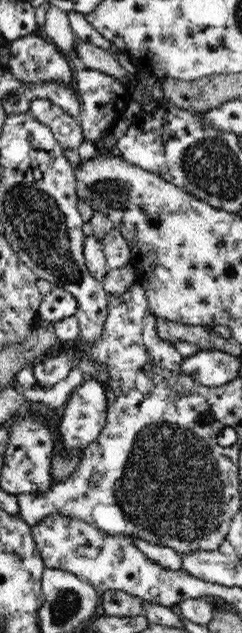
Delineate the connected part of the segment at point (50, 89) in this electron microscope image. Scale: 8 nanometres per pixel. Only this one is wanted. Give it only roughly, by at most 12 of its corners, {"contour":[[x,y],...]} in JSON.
{"contour":[[62,82],[24,86],[32,100],[52,100],[68,116],[80,118],[72,86]]}

